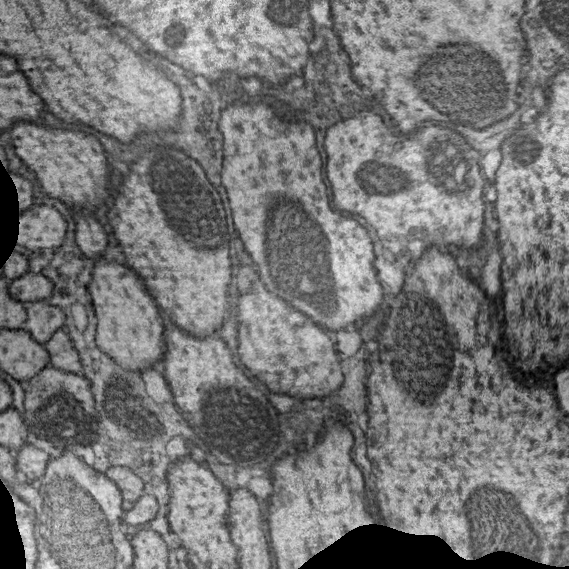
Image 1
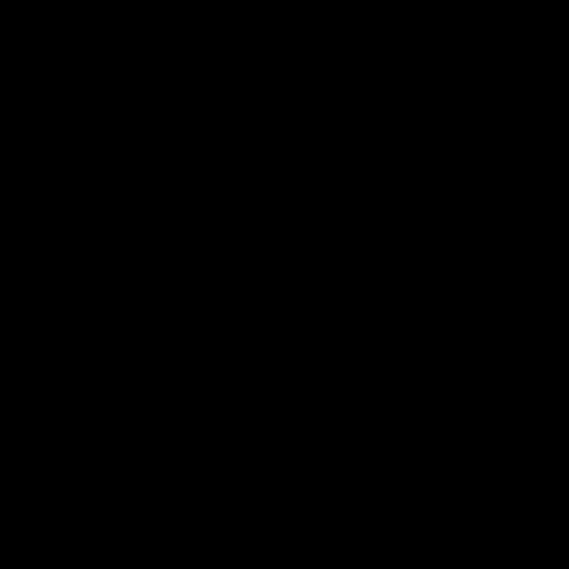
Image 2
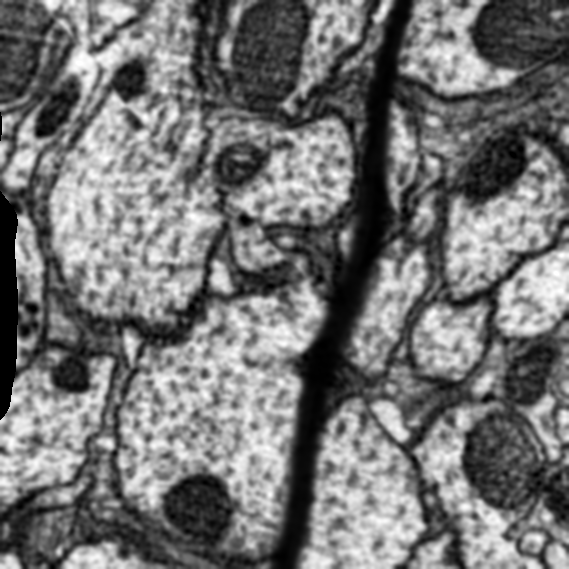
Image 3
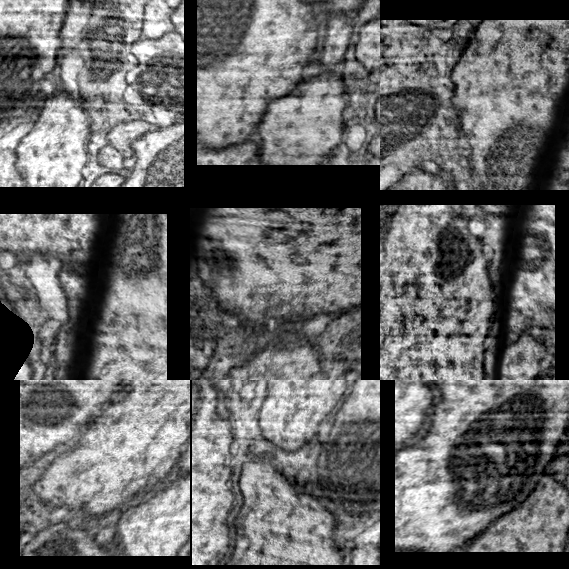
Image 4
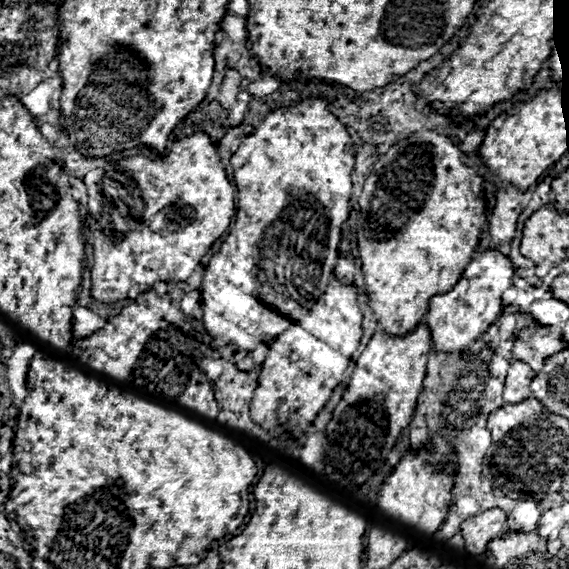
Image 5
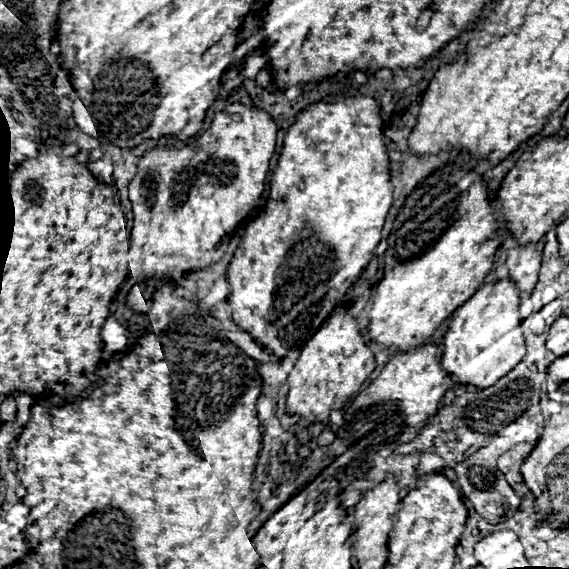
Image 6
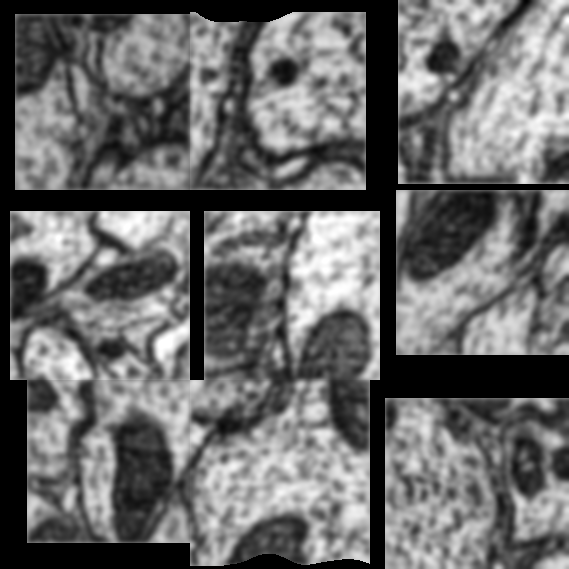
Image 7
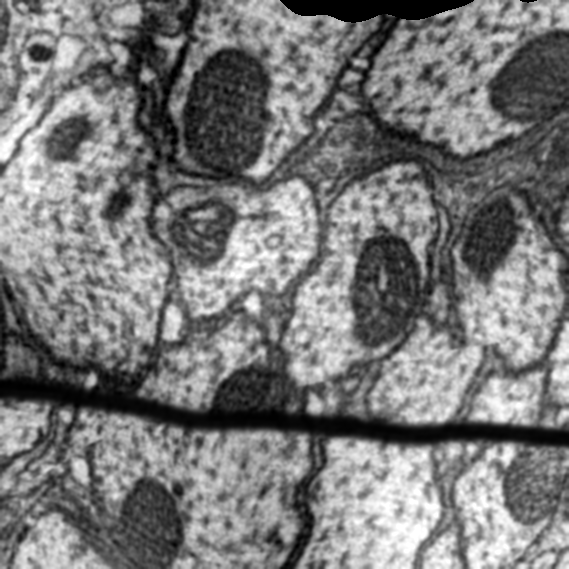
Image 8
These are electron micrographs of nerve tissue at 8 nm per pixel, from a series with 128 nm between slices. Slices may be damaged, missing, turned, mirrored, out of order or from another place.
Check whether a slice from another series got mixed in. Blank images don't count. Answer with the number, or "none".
none

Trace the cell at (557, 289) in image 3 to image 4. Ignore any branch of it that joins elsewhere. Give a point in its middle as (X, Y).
(305, 125)

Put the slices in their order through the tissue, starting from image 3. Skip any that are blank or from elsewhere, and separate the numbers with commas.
3, 8, 5, 4, 1, 7, 6

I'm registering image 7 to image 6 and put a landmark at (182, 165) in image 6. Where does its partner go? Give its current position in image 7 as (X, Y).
(553, 457)

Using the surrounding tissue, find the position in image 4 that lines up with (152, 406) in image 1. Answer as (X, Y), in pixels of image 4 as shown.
(80, 65)

